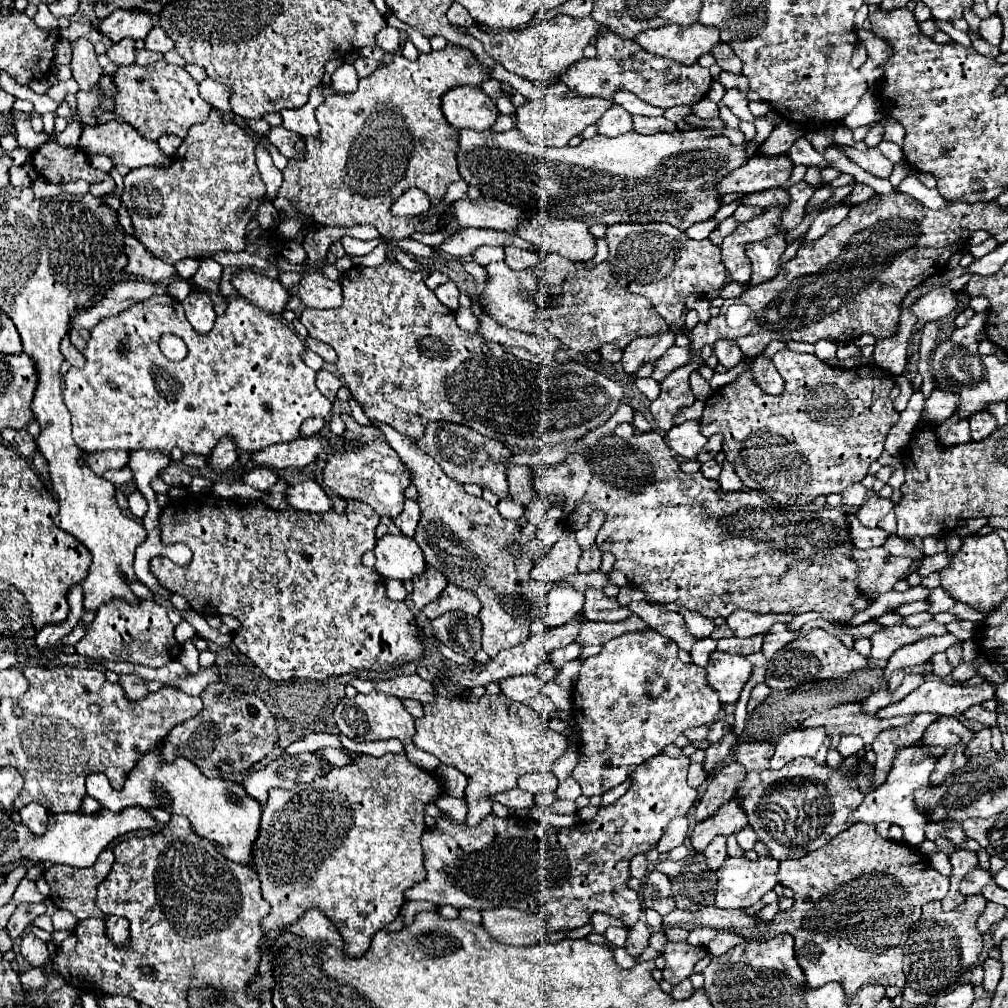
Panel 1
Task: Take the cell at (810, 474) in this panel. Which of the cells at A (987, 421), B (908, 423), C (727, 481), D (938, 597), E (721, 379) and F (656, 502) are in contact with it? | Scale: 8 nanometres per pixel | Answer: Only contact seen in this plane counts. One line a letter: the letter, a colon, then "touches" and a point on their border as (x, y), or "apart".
A: apart
B: touches (889, 430)
C: touches (736, 473)
D: apart
E: touches (733, 379)
F: touches (773, 500)

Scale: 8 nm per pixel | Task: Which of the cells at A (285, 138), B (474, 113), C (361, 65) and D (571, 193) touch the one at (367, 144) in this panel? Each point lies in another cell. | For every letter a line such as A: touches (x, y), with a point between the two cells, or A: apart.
A: touches (305, 155)
B: touches (442, 98)
C: touches (372, 72)
D: touches (456, 155)

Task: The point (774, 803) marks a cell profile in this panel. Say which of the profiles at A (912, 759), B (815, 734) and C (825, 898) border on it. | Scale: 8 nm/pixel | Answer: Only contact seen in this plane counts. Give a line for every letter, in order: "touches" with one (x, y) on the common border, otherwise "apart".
A: touches (855, 809)
B: touches (787, 763)
C: touches (818, 848)

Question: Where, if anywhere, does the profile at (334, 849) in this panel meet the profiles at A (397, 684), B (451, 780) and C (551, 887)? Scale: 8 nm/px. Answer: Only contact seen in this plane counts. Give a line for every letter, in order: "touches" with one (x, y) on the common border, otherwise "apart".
A: apart
B: touches (439, 782)
C: touches (423, 864)

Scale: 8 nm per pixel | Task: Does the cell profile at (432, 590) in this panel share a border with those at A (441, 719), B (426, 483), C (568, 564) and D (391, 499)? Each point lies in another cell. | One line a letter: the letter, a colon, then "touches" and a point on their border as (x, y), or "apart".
A: apart
B: touches (439, 570)
C: apart
D: apart

